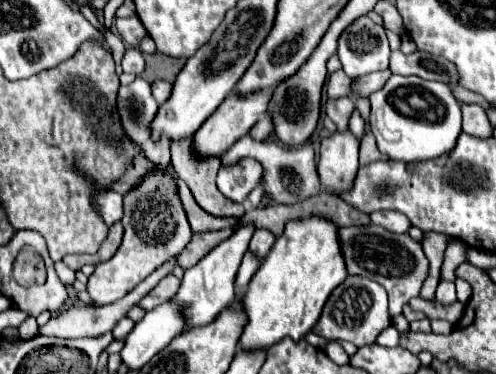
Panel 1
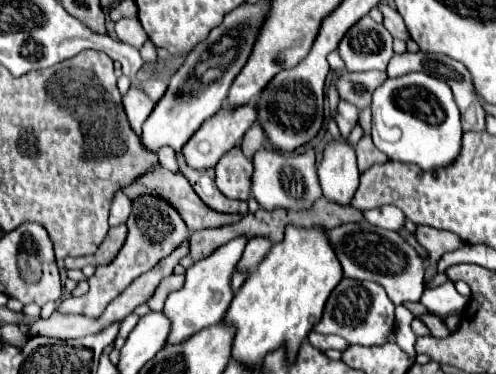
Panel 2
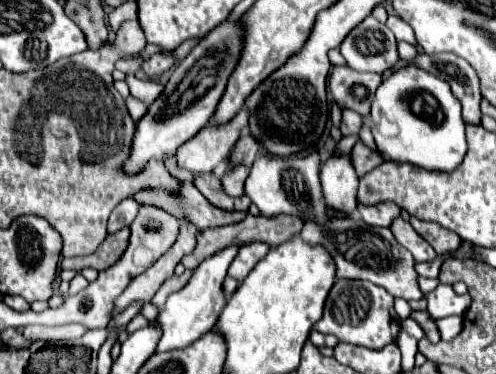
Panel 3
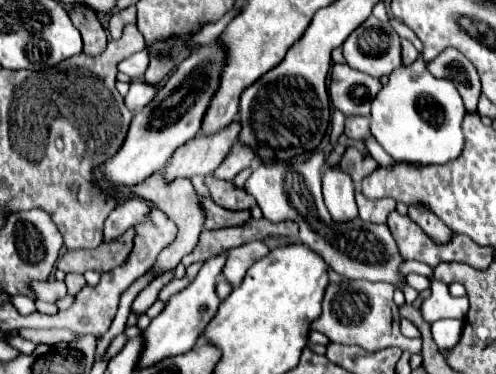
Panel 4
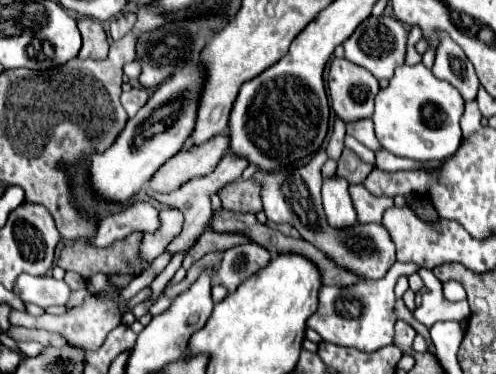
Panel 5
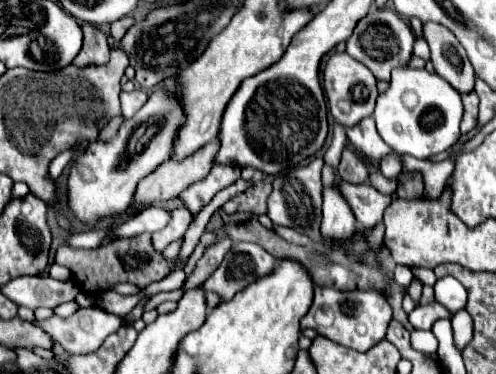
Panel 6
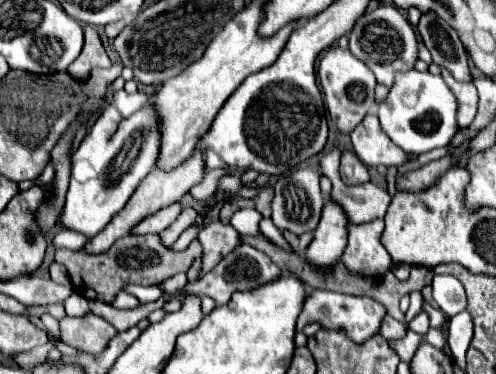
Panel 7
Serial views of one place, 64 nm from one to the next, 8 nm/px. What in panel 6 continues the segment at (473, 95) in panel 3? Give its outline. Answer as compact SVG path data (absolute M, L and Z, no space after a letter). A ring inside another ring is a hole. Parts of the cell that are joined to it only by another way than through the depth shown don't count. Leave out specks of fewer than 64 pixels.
M428 22L424 24L424 38L432 50L432 64L436 74L450 82L458 92L472 92L476 76L464 48L460 42L456 42L456 36L452 36L448 28Z

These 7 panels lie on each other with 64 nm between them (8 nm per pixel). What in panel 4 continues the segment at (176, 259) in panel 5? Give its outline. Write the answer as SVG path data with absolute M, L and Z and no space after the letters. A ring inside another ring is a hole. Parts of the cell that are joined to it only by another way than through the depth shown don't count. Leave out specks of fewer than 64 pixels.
M166 272L154 279L150 285L143 289L132 303L131 312L143 314L157 300L162 288L173 278L173 272Z

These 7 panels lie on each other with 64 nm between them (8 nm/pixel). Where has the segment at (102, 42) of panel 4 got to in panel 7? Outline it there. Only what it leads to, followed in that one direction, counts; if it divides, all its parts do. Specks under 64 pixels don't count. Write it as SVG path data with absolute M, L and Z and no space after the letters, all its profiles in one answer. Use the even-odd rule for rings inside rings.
M84 26L84 48L82 48L82 54L70 64L68 72L74 78L84 80L92 68L110 68L110 66L112 66L112 62L110 62L106 50L102 46L100 34L92 26Z

